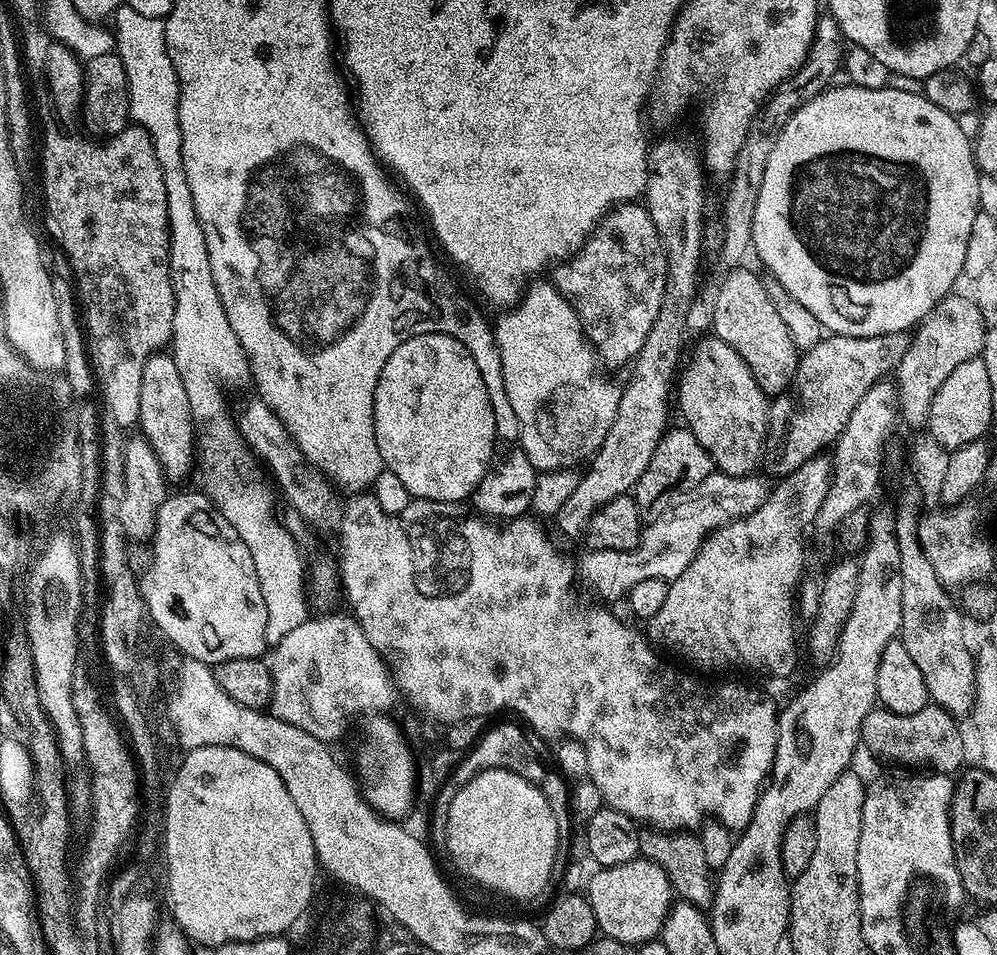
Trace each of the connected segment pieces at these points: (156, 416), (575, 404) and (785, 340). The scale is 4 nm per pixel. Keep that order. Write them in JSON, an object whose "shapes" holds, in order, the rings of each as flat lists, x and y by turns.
{"shapes":[[[157,354,138,369,140,384,140,422,142,439,154,452,161,470,169,481,180,480,194,468,194,425,190,402,186,399,186,388,182,386,182,376,171,355]],[[544,278,533,279,523,289,519,299,507,310,501,311,504,313,494,320,494,331,498,354,502,358,506,398,510,398,510,407,518,418,518,447,537,470,553,472,576,466,579,460,587,461,599,452,606,434,610,434,610,426,614,426,621,389,596,374,598,362,593,349,584,339,576,311,552,283,540,279]],[[735,267,725,275,728,277,720,280,721,290,710,328,722,343,734,346,734,350,742,354,742,362,750,366,752,377,765,396,775,398,784,393,796,377,798,349,774,302,770,302,770,294,766,294,764,280,746,267]]]}

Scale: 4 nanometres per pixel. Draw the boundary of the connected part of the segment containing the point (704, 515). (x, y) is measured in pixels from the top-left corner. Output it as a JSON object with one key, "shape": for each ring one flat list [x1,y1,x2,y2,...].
{"shape":[[713,470,693,492,687,492,683,498,676,501,672,507,666,509,662,515,653,520,647,521,640,529,640,541,636,548,630,550,588,550,585,556,578,560,578,576,585,580,594,591,608,600,623,601,628,591,638,582,646,582,646,578,658,578,659,580,673,581,694,562,698,550,703,546,704,540,712,532,717,532,722,526,726,526,735,520,741,520,743,516,754,514,758,506,768,499,769,485,764,485,759,480,759,475,749,474,747,476,731,476,719,470]]}

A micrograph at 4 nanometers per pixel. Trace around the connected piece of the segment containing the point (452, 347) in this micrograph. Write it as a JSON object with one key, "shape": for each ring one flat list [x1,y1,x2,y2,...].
{"shape":[[440,332,415,335,394,350,375,387,372,419,385,469,394,472,415,499,442,505,469,499,488,472,497,445,493,406,482,374,464,346]]}

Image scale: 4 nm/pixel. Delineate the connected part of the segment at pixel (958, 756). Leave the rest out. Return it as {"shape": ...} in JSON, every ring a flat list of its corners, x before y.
{"shape":[[929,704,912,715,894,714,882,706,874,708,863,719,860,727,861,745,876,757,906,766,918,766,920,770,929,770,936,774,954,774,960,766,963,767,964,745,959,721,950,712,945,711,940,705]]}

